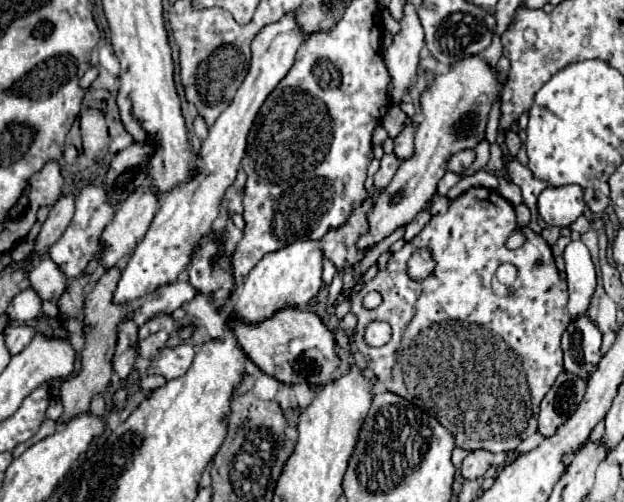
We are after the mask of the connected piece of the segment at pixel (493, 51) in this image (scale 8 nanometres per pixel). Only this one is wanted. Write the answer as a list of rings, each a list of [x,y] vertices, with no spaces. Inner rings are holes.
[[[492,33],[492,43],[490,43],[490,47],[484,49],[482,55],[484,55],[484,59],[488,59],[490,65],[496,65],[498,59],[502,57],[502,43],[500,43],[500,37],[496,33]]]

